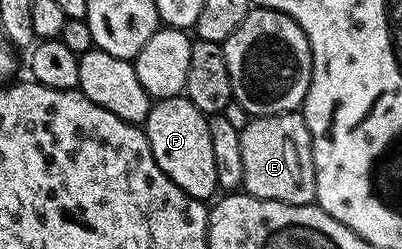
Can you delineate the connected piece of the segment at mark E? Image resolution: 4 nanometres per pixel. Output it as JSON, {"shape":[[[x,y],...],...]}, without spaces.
{"shape":[[[301,114],[259,115],[238,132],[240,158],[244,160],[242,187],[257,199],[288,205],[311,206],[316,200],[316,173],[312,157],[312,137]]]}

